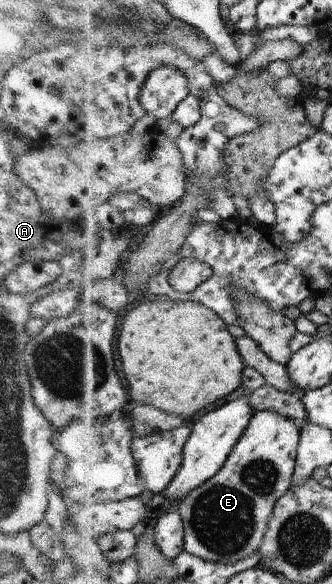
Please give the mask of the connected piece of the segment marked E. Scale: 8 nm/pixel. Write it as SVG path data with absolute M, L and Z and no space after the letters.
M274 410L257 412L224 468L177 504L185 522L186 551L212 562L238 564L261 550L279 500L295 484L303 428Z

